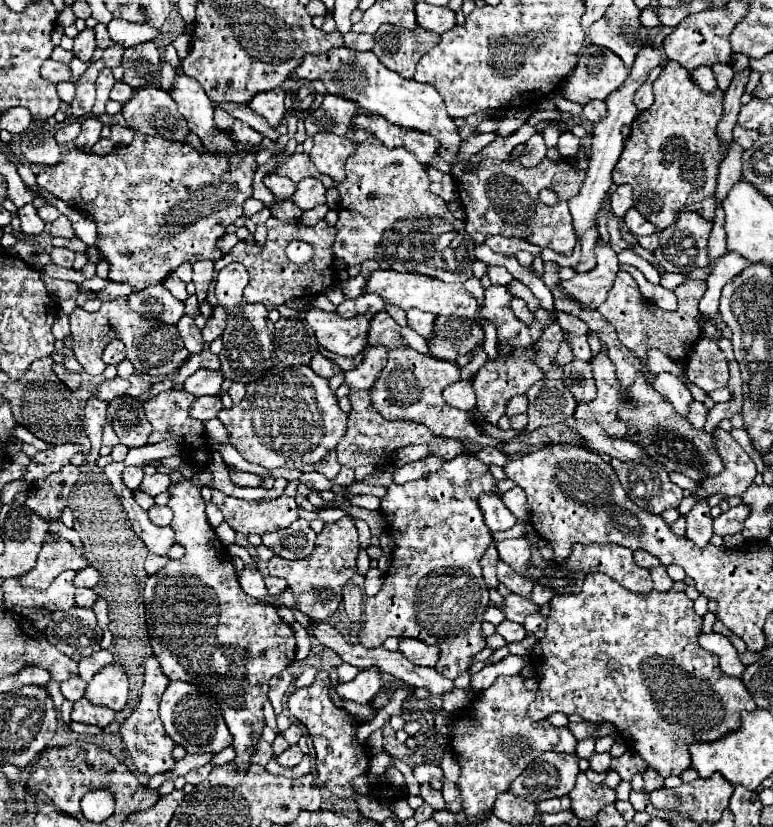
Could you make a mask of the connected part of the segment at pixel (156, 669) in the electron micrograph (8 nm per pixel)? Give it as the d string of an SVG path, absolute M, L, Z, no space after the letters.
M150 656L146 660L146 672L144 672L144 688L142 688L142 698L140 698L140 704L138 708L134 710L134 714L122 724L120 728L120 734L122 734L122 742L126 746L126 752L134 758L134 764L138 768L140 774L144 776L154 776L154 774L162 774L166 770L170 770L174 766L174 760L172 760L172 748L174 748L174 742L172 738L164 732L164 726L162 726L162 720L158 716L158 704L160 704L160 696L164 694L166 686L170 684L170 680L166 678L166 674L162 672L158 660L154 656Z

